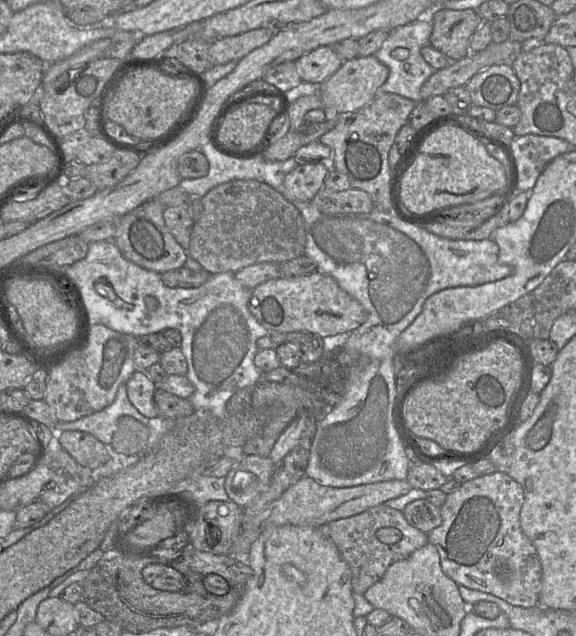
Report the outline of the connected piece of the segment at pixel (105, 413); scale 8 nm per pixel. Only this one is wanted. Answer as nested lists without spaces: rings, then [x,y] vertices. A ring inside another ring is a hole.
[[[126,383],[121,384],[115,400],[103,410],[72,422],[59,422],[55,428],[50,428],[53,443],[59,444],[59,437],[63,431],[82,431],[93,435],[106,446],[110,446],[118,420],[122,416],[131,416],[146,426],[149,424],[149,418],[142,415],[130,402]]]

